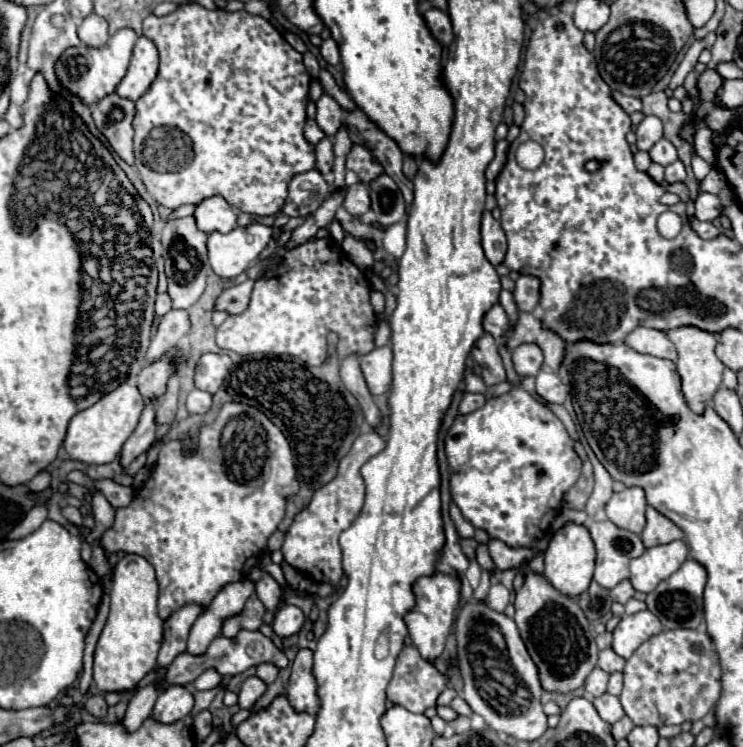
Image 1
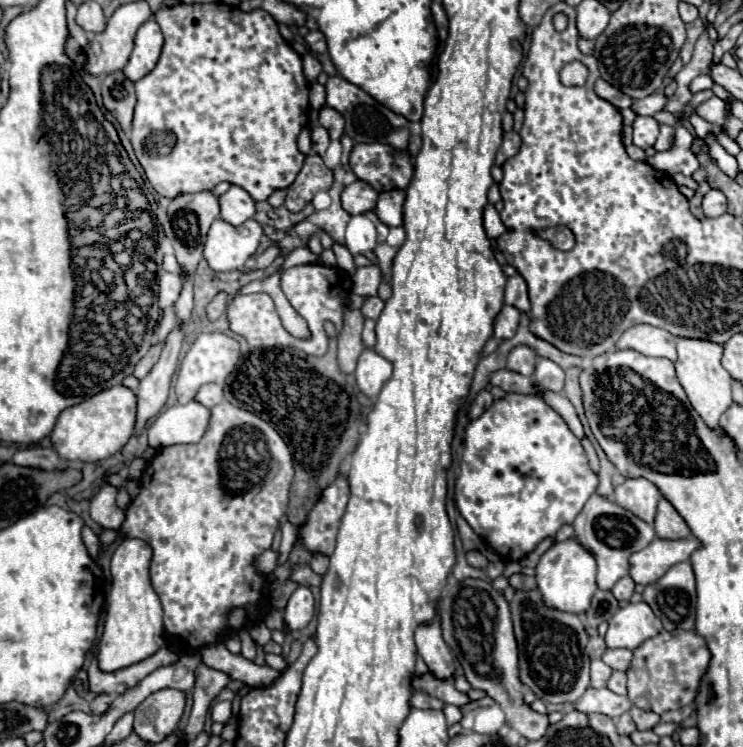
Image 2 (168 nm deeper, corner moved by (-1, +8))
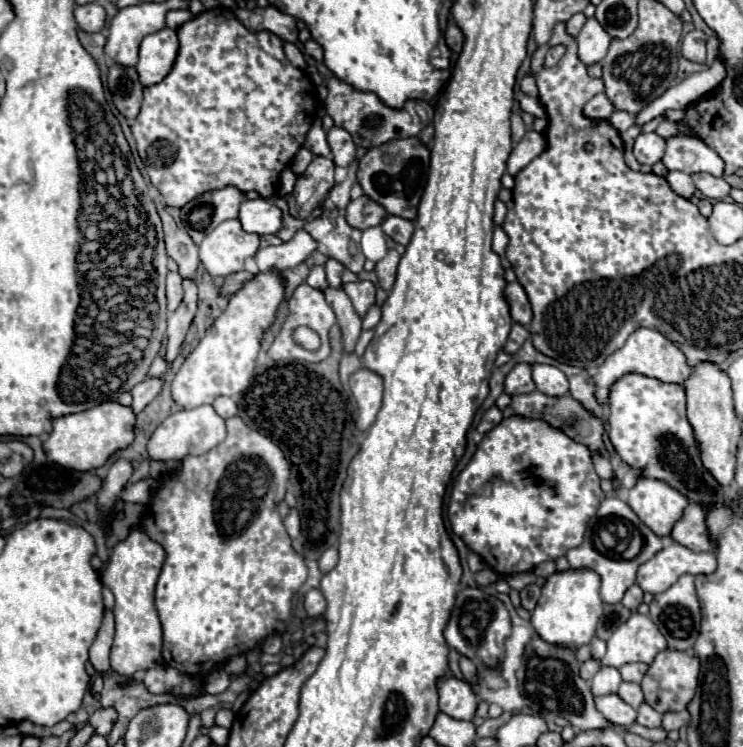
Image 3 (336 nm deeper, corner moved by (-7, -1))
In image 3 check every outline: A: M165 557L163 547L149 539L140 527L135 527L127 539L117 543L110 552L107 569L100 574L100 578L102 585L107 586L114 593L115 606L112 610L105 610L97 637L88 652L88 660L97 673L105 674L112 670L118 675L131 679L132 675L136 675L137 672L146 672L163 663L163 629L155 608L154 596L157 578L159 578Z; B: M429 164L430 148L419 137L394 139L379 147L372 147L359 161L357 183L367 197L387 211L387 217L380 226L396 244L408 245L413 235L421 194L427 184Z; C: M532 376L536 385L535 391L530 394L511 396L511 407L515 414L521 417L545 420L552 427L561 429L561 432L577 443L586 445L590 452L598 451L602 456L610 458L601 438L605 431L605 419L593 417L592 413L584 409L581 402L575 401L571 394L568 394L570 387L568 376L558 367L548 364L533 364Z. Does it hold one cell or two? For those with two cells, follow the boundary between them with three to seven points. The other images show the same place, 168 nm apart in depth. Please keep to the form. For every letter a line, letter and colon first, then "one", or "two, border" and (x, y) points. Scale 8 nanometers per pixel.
A: two, border (112, 610), (114, 633), (109, 651), (110, 669)
B: two, border (387, 214), (397, 214), (413, 221)
C: two, border (536, 390), (552, 396), (567, 394)

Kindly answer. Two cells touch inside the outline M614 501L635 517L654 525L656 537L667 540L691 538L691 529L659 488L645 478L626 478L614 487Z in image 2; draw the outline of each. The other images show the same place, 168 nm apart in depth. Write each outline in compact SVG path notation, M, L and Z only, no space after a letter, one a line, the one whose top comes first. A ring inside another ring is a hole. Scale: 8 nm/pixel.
M641 477L626 478L614 487L615 503L650 525L654 525L658 502L663 497L655 484Z
M665 497L658 502L654 530L656 537L667 540L691 538L692 535L691 529L687 526L685 519Z

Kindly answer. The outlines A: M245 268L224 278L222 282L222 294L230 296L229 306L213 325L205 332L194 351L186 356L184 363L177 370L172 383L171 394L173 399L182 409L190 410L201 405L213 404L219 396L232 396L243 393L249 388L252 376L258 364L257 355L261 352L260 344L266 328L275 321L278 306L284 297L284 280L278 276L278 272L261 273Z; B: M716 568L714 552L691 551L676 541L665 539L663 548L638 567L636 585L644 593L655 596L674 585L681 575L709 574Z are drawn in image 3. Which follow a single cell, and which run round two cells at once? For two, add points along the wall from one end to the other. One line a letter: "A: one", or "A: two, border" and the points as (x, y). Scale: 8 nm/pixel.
A: two, border (255, 271), (254, 276), (250, 280), (229, 295)
B: one

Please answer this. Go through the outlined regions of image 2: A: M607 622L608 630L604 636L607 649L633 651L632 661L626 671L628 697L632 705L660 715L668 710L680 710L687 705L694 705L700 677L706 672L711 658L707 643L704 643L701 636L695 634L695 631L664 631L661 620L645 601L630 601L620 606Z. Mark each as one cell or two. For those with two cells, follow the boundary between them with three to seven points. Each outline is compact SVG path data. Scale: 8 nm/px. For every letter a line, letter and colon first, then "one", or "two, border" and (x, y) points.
A: two, border (663, 631), (661, 630), (643, 641), (633, 651)

